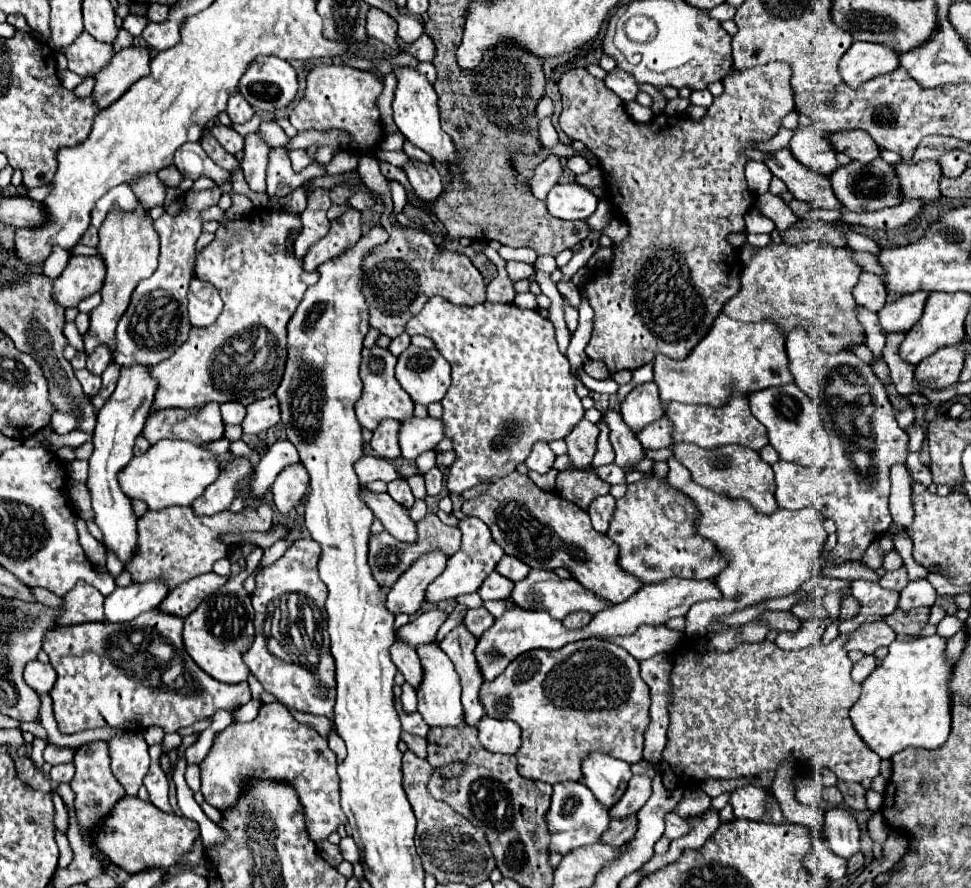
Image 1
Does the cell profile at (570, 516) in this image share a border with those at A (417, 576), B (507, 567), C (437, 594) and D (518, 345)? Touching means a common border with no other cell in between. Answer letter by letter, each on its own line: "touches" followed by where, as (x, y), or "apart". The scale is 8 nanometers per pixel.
A: apart
B: touches (519, 559)
C: touches (489, 530)
D: touches (503, 476)

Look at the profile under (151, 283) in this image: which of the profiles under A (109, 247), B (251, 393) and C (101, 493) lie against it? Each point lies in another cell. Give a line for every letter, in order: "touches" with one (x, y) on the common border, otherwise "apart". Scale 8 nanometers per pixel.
A: touches (139, 282)
B: touches (174, 350)
C: touches (135, 365)

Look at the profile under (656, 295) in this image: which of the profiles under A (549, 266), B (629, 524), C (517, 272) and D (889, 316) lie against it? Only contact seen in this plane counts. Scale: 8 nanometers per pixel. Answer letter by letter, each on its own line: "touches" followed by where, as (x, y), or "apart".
A: apart
B: apart
C: apart
D: apart

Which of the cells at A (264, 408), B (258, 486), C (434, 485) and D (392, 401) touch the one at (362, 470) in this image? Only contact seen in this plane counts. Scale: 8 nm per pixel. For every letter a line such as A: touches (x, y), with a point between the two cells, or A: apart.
A: apart
B: apart
C: apart
D: apart

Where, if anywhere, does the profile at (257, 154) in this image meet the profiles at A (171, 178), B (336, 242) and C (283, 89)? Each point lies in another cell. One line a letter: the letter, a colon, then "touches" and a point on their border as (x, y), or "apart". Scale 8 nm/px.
A: apart
B: apart
C: apart

